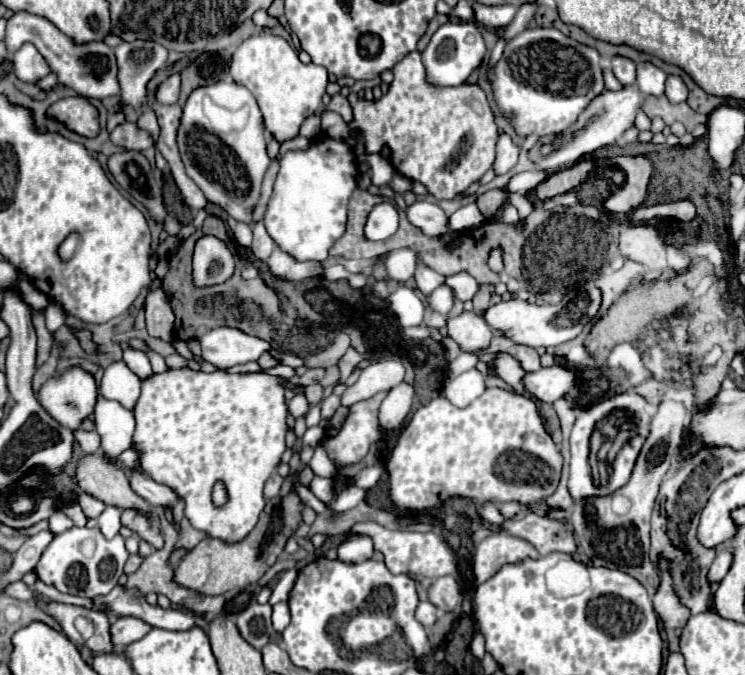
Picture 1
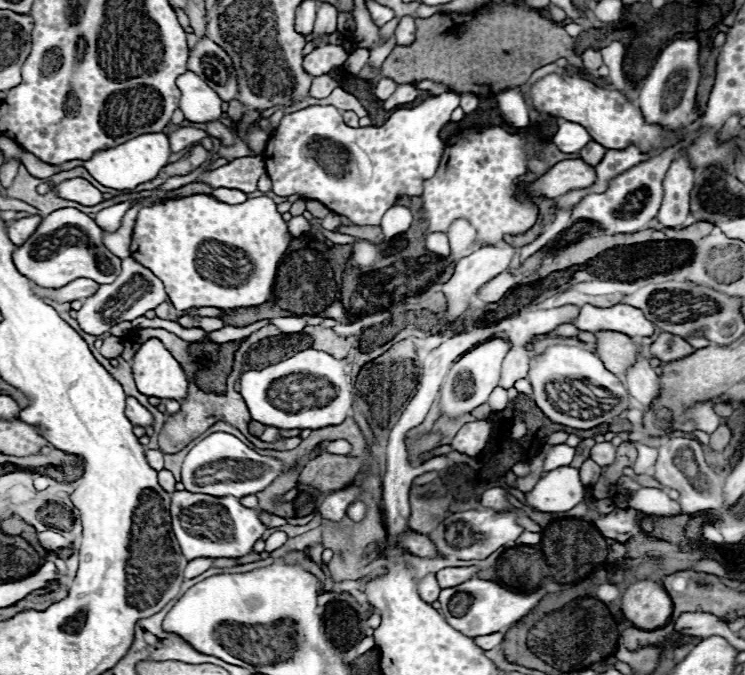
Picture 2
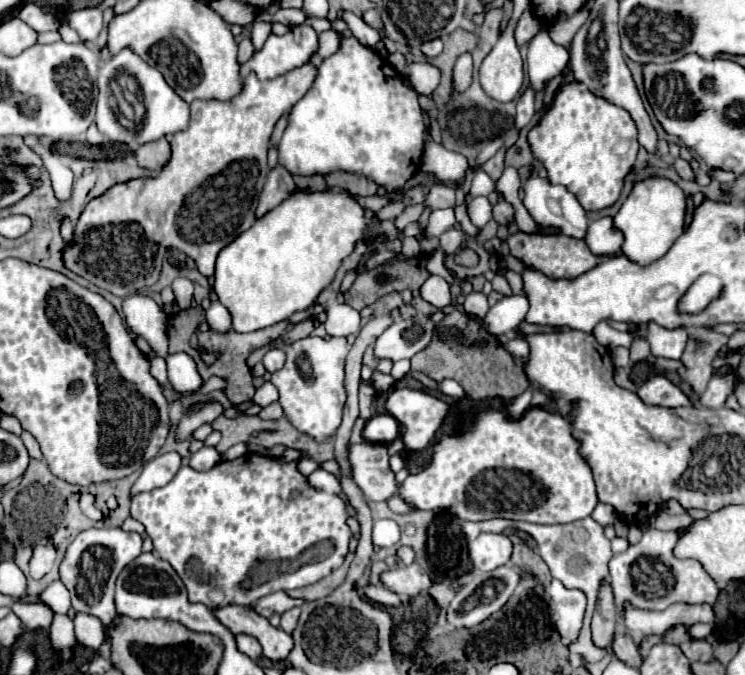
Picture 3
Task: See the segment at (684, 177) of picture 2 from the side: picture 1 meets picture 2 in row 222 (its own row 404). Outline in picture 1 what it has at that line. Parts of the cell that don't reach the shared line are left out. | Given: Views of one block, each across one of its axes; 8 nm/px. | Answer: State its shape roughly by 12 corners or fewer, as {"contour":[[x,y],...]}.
{"contour":[[660,404],[628,484],[572,504],[580,552],[640,580],[658,486],[688,412]]}

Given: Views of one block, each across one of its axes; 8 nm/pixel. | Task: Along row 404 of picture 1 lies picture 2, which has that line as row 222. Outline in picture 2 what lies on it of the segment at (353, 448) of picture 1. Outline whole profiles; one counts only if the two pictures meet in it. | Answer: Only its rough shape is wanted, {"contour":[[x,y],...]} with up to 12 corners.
{"contour":[[458,94],[346,126],[288,114],[264,162],[278,196],[380,226],[420,196]]}

